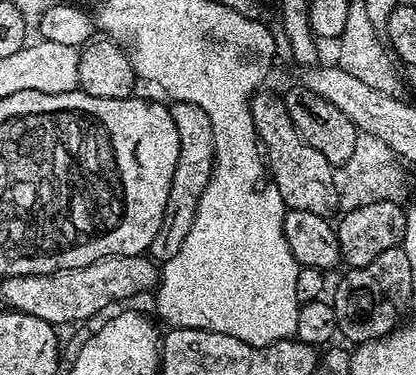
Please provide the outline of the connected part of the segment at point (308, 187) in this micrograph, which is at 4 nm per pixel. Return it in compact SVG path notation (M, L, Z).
M259 89L250 98L250 111L257 138L264 148L268 173L273 186L278 189L289 210L315 213L329 218L339 208L336 185L334 185L334 165L318 149L304 141L299 130L288 117L286 100L281 94L273 95L267 89Z

